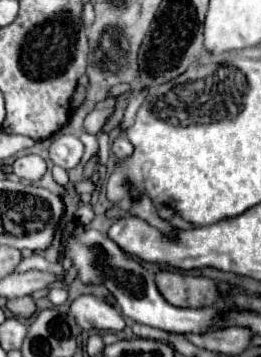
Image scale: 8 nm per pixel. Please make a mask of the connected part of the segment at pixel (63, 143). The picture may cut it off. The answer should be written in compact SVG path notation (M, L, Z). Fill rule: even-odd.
M63 134L53 138L53 144L49 148L49 158L55 166L61 166L65 170L73 170L81 158L83 158L83 142L73 134Z

